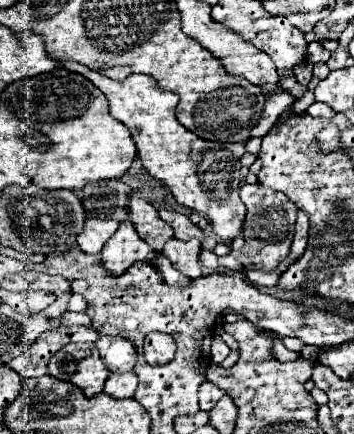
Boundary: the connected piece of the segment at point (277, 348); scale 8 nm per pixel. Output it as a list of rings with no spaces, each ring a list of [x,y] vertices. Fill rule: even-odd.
[[[276,334],[274,336],[274,342],[272,342],[272,356],[274,358],[300,358],[300,354],[296,354],[296,352],[292,352],[292,350],[288,350],[284,344],[282,344],[282,338]]]

